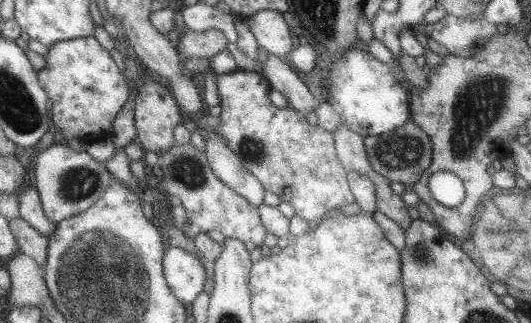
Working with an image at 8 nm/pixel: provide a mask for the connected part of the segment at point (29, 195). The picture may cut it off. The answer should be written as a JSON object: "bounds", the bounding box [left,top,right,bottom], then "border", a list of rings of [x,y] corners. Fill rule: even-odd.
{"bounds":[17,184,56,237],"border":[[[28,184],[22,192],[17,194],[17,197],[19,217],[42,236],[49,237],[56,224],[44,216],[36,188]]]}

